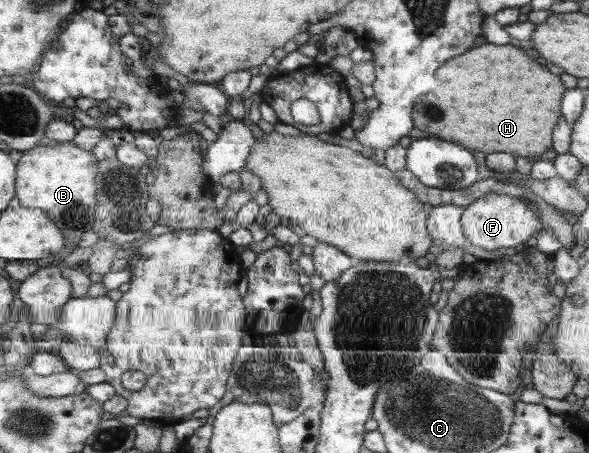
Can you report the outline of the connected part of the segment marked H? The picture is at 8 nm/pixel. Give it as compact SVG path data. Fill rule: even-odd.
M484 44L478 48L470 48L464 56L456 56L444 62L434 72L434 90L420 94L412 104L412 123L420 131L430 137L438 136L442 140L452 140L468 150L476 152L506 152L512 157L534 156L544 154L550 148L550 134L560 114L558 102L564 92L558 76L544 70L540 64L524 56L514 46L494 46Z

